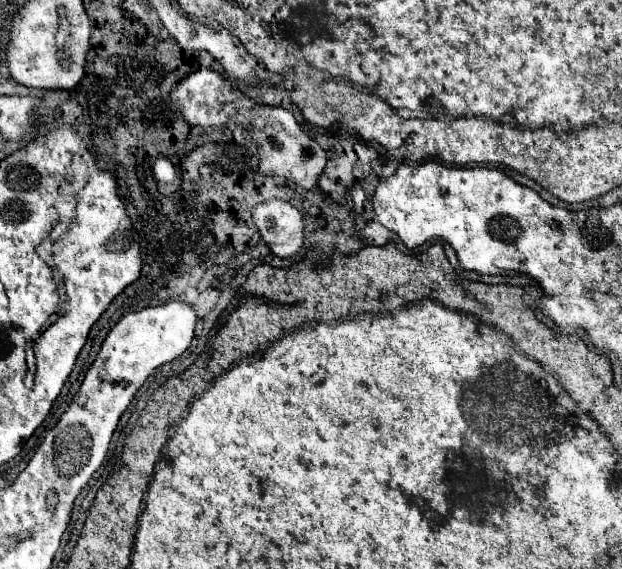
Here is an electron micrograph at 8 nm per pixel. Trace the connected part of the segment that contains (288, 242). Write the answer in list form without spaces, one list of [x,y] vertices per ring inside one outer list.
[[[266,200],[252,210],[252,220],[274,256],[290,258],[302,250],[304,218],[290,202]]]

